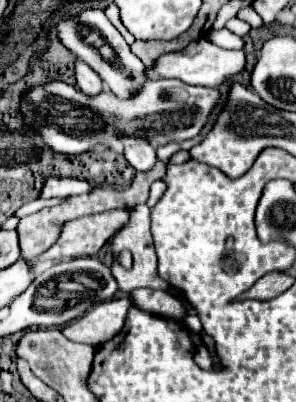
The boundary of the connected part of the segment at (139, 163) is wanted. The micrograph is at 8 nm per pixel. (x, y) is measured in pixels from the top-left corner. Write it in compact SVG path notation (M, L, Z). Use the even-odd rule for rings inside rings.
M117 136L125 148L125 158L135 170L149 170L155 164L155 150L147 138L139 136Z

